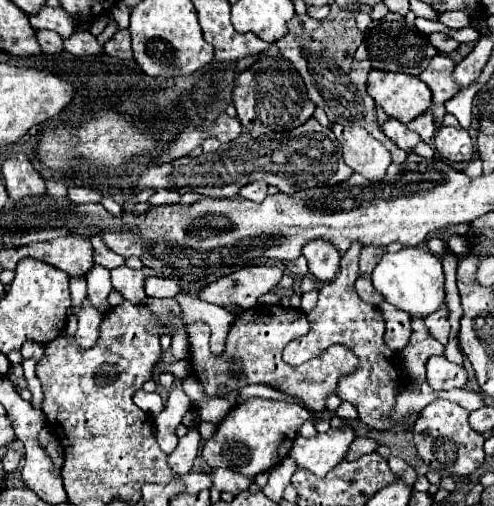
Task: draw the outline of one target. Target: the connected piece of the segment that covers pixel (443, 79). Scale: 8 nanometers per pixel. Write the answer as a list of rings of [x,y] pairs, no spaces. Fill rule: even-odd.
[[[436,56],[430,60],[428,68],[418,76],[420,80],[426,82],[426,86],[432,92],[432,102],[434,102],[432,112],[438,128],[442,126],[442,118],[446,114],[444,102],[458,92],[458,86],[452,82],[452,70],[454,70],[454,62],[448,56]]]

